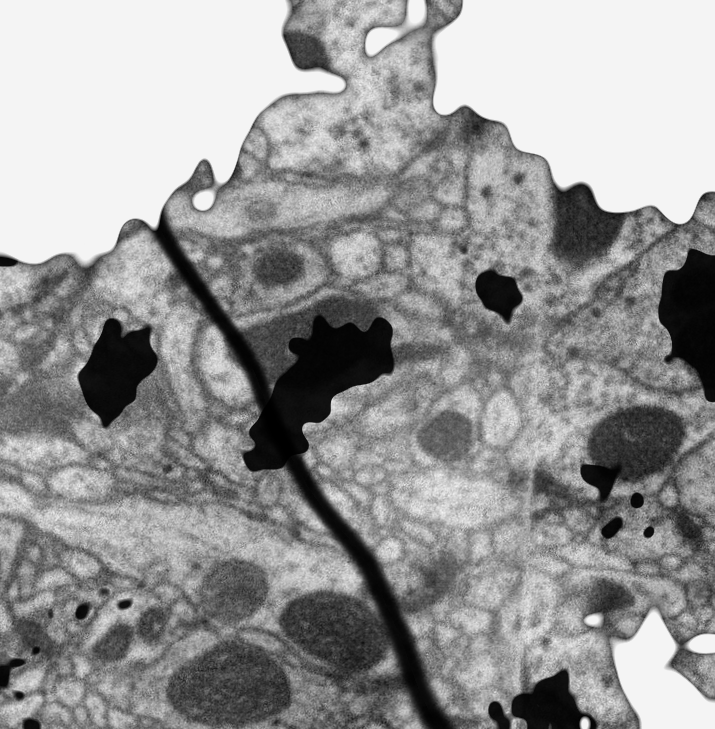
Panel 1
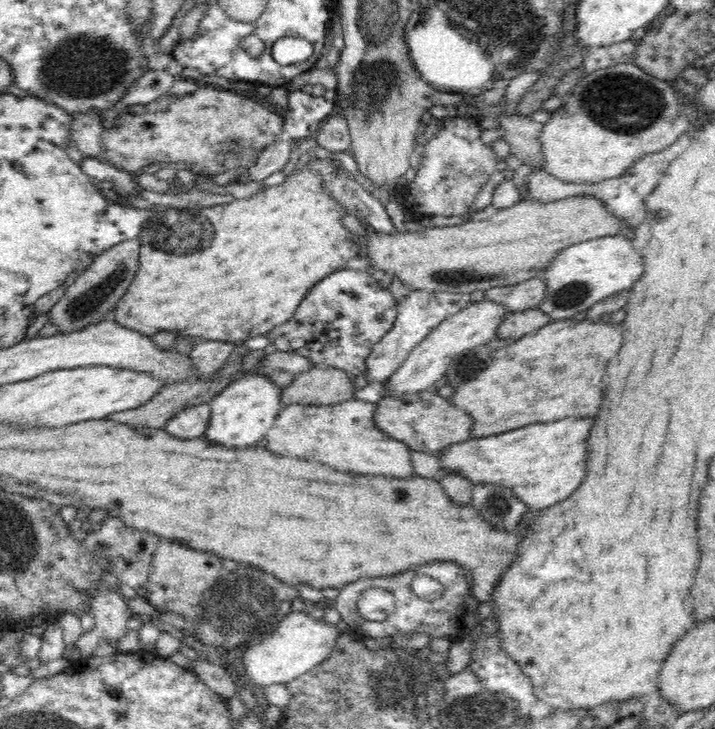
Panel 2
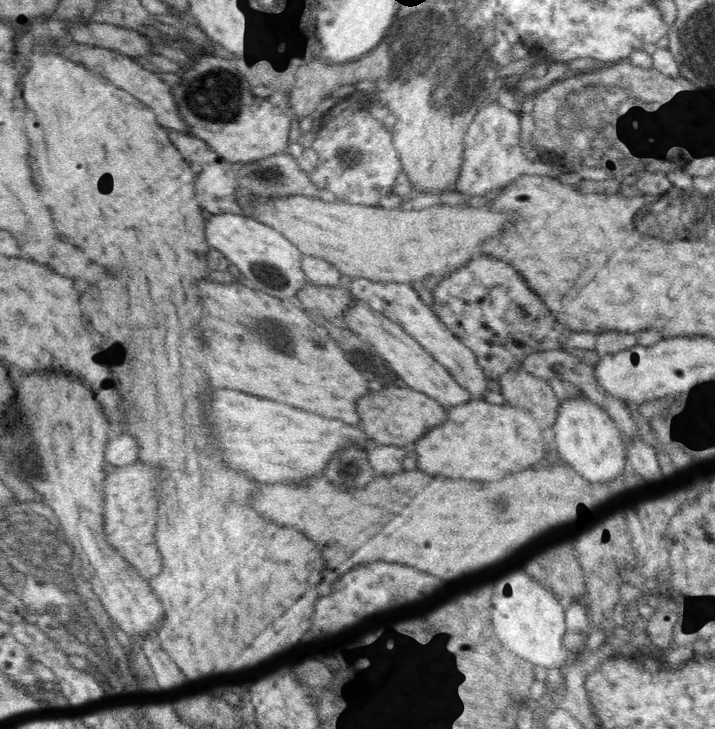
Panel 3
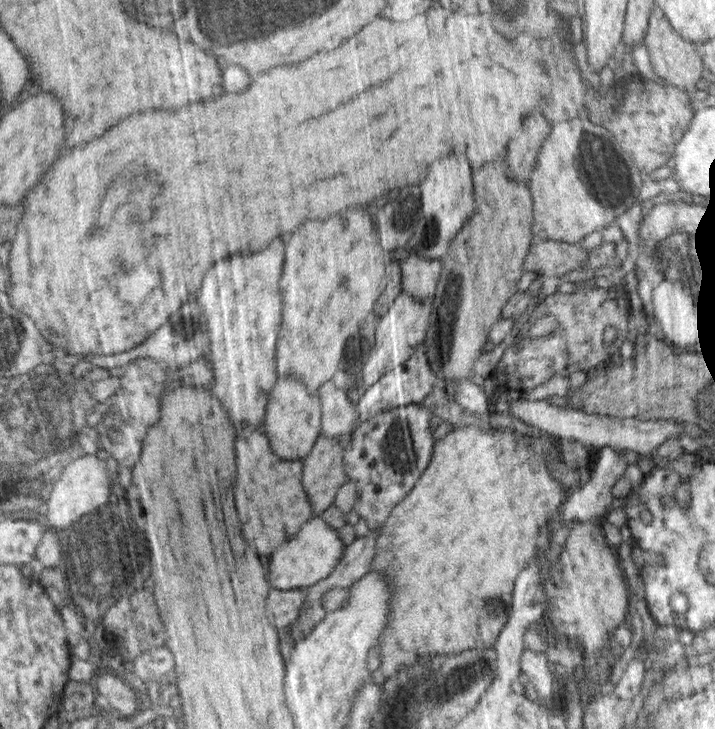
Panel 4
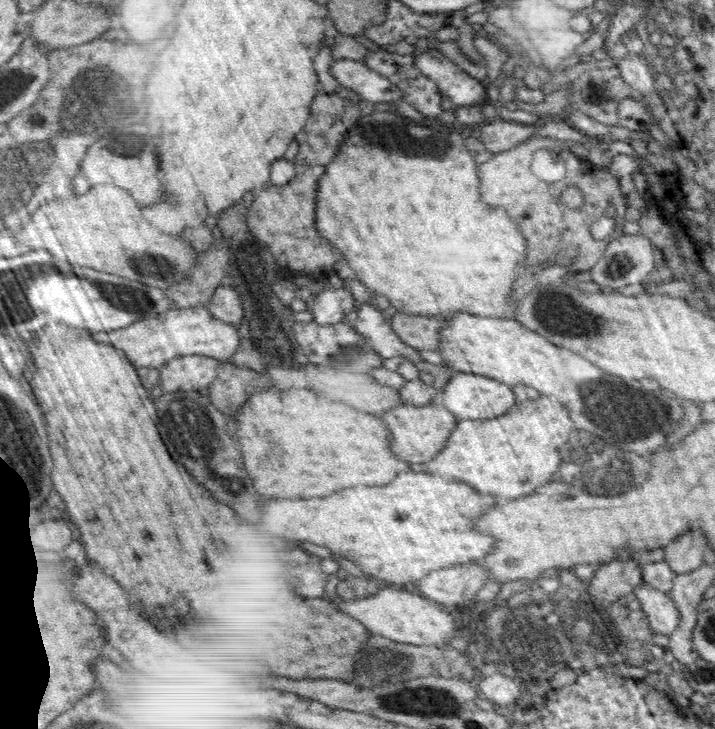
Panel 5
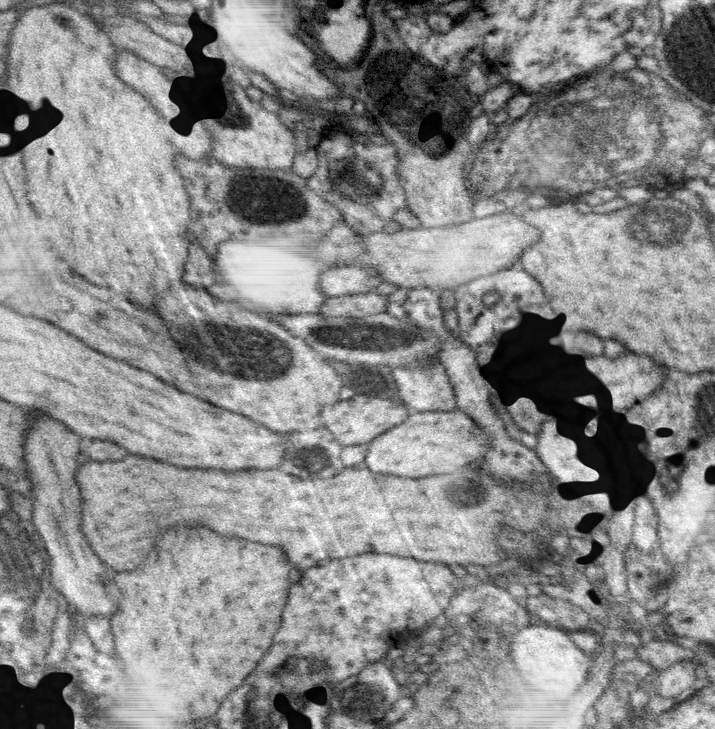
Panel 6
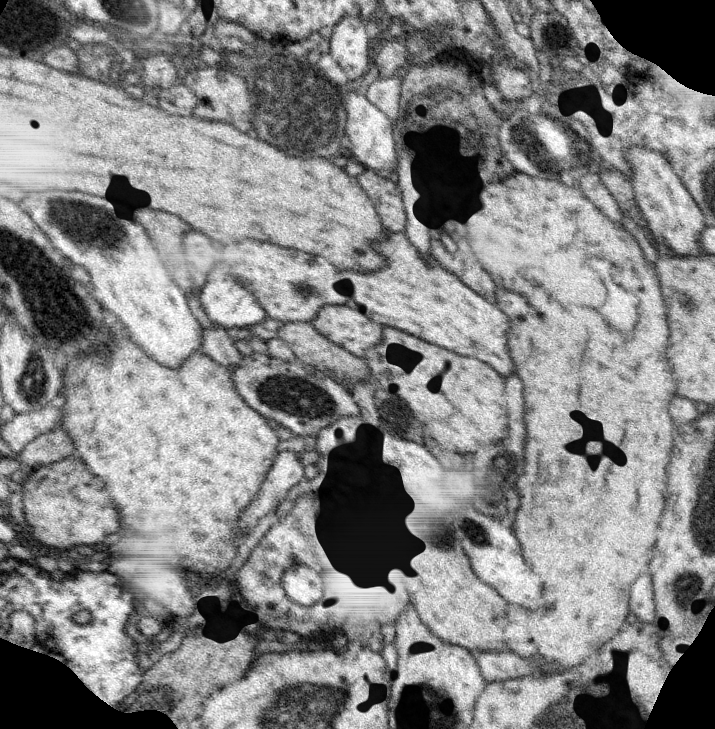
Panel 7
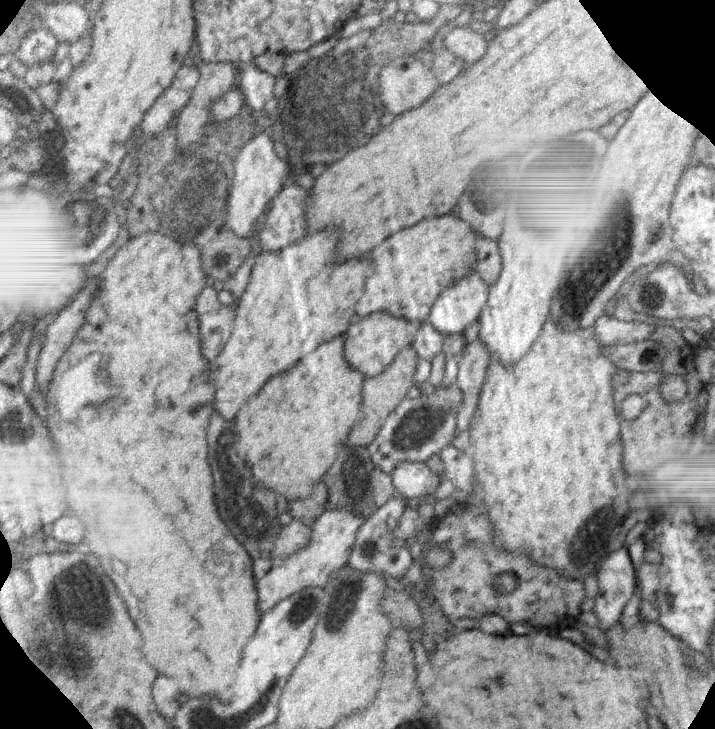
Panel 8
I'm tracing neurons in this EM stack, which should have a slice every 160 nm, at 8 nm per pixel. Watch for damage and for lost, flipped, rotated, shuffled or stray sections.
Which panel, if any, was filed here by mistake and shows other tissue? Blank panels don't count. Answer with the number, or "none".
1

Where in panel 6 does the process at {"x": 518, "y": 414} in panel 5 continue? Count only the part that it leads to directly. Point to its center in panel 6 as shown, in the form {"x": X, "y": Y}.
{"x": 426, "y": 444}

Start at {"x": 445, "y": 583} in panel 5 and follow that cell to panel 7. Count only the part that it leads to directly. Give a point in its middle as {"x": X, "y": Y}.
{"x": 387, "y": 194}

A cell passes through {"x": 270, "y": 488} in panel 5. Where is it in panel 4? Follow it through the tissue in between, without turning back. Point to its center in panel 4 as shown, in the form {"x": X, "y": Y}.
{"x": 333, "y": 275}

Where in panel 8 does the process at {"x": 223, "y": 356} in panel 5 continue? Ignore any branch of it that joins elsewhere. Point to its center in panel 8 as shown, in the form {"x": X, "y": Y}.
{"x": 331, "y": 541}

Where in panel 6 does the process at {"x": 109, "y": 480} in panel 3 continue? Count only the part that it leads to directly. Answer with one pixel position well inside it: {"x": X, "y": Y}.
{"x": 450, "y": 520}

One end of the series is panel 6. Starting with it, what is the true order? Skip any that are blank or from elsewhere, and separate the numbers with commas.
6, 3, 2, 4, 7, 8, 5

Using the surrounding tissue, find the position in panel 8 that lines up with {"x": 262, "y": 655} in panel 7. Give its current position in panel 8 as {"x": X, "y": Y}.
{"x": 573, "y": 633}

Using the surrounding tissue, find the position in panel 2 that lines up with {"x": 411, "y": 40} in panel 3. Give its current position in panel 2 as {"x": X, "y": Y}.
{"x": 395, "y": 73}

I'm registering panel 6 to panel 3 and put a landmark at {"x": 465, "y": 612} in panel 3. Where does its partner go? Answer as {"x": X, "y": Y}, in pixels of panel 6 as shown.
{"x": 465, "y": 647}

